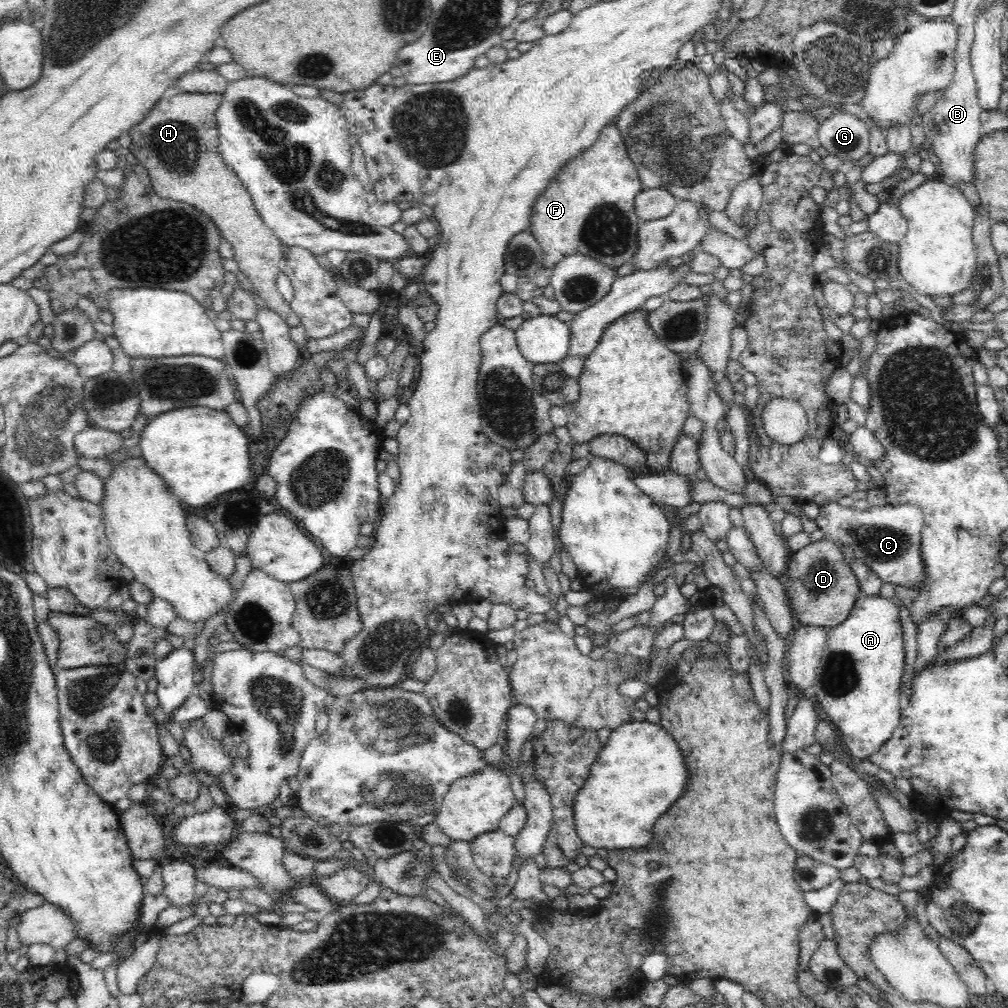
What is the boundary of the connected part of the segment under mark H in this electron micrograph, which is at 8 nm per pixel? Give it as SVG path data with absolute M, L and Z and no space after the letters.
M176 94L169 100L161 99L152 111L127 134L132 137L130 151L138 163L142 163L148 171L152 188L160 198L173 201L182 201L196 206L203 214L208 214L216 227L220 230L223 239L234 247L234 258L239 264L239 270L249 278L257 294L268 308L277 312L291 326L301 324L300 317L294 313L291 304L282 298L276 287L277 274L282 270L282 241L274 234L256 211L251 194L244 190L242 182L232 174L230 166L224 166L224 160L218 150L218 126L215 118L217 109L222 103L223 94Z

